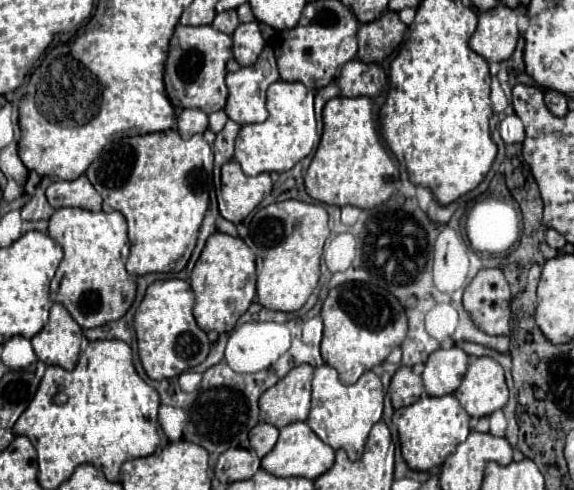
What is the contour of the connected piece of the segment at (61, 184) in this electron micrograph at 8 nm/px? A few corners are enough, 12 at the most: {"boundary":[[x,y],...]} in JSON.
{"boundary":[[85,175],[47,189],[53,209],[101,211],[101,197]]}

